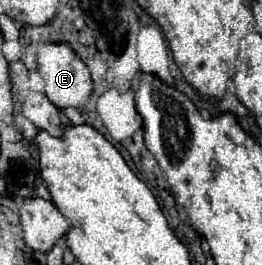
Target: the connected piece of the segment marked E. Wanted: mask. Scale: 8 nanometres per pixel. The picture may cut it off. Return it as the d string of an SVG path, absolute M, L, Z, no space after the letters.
M44 44L38 50L38 70L28 77L28 88L46 94L56 108L80 108L82 100L94 92L88 66L76 58L70 44Z

